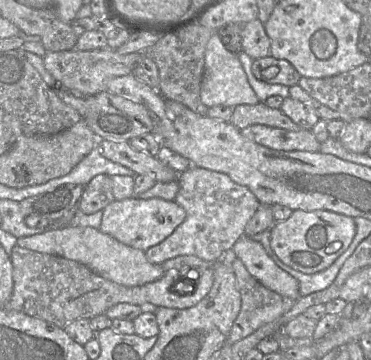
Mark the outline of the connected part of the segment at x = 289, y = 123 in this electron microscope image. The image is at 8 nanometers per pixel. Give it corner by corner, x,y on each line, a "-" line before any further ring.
261,101
254,105
242,104
233,107
230,122
239,130
254,124
267,125
289,131
301,129
279,108
271,108

